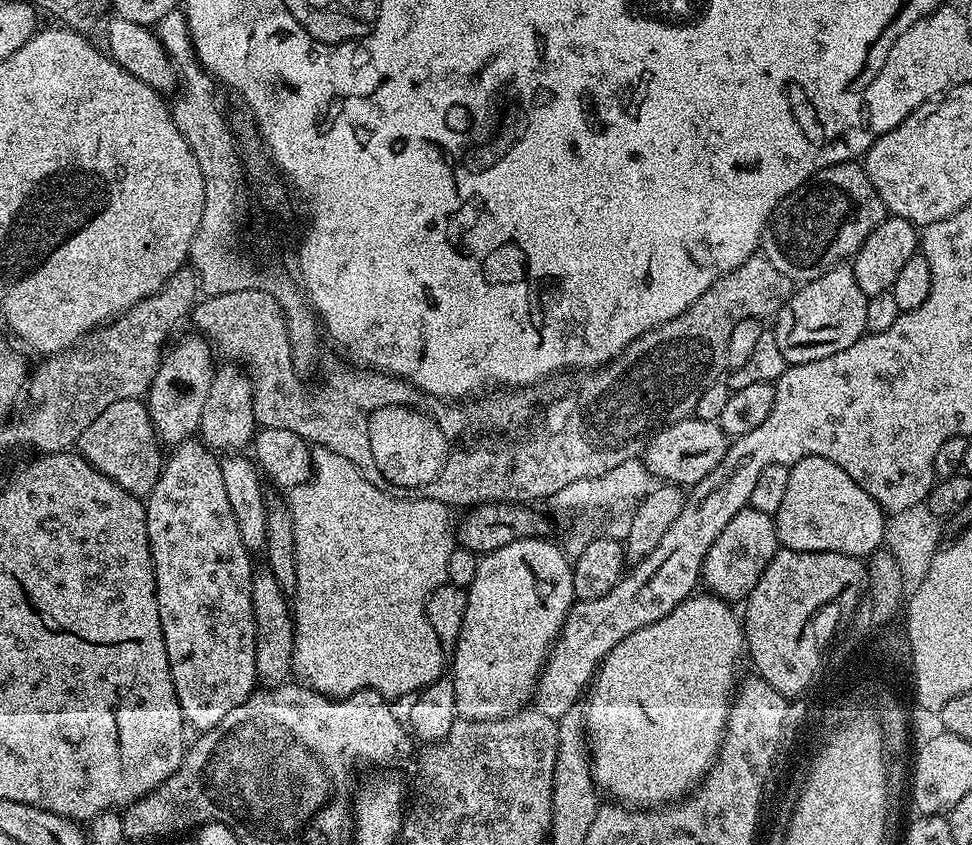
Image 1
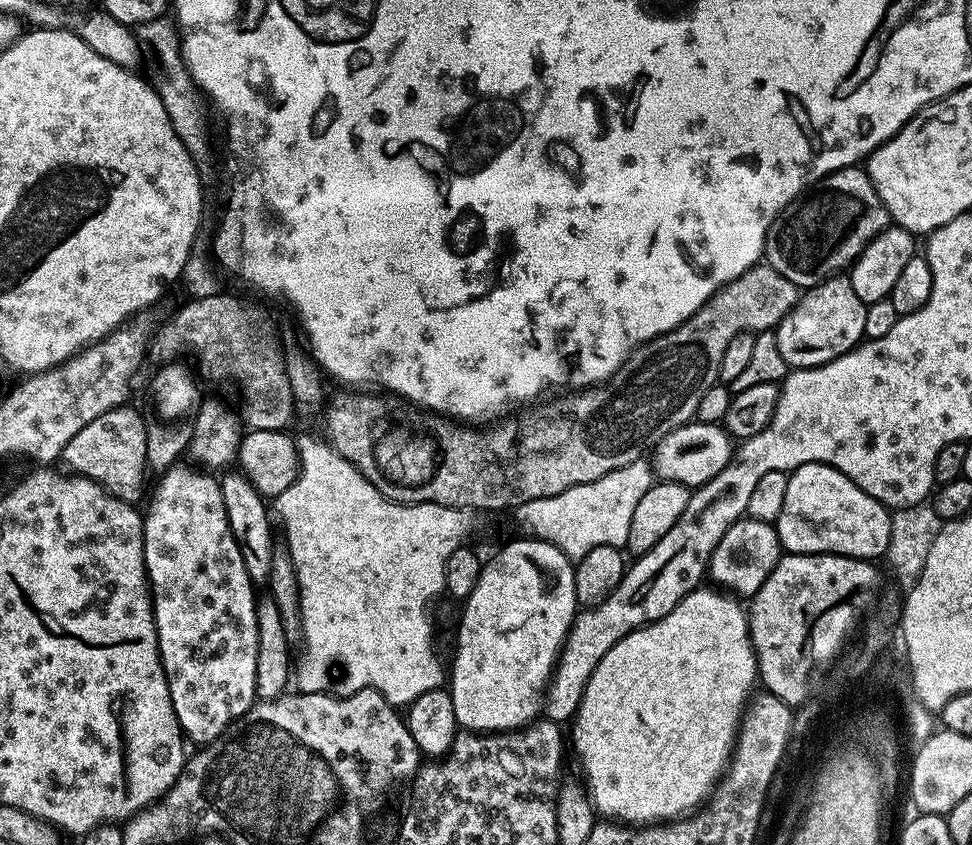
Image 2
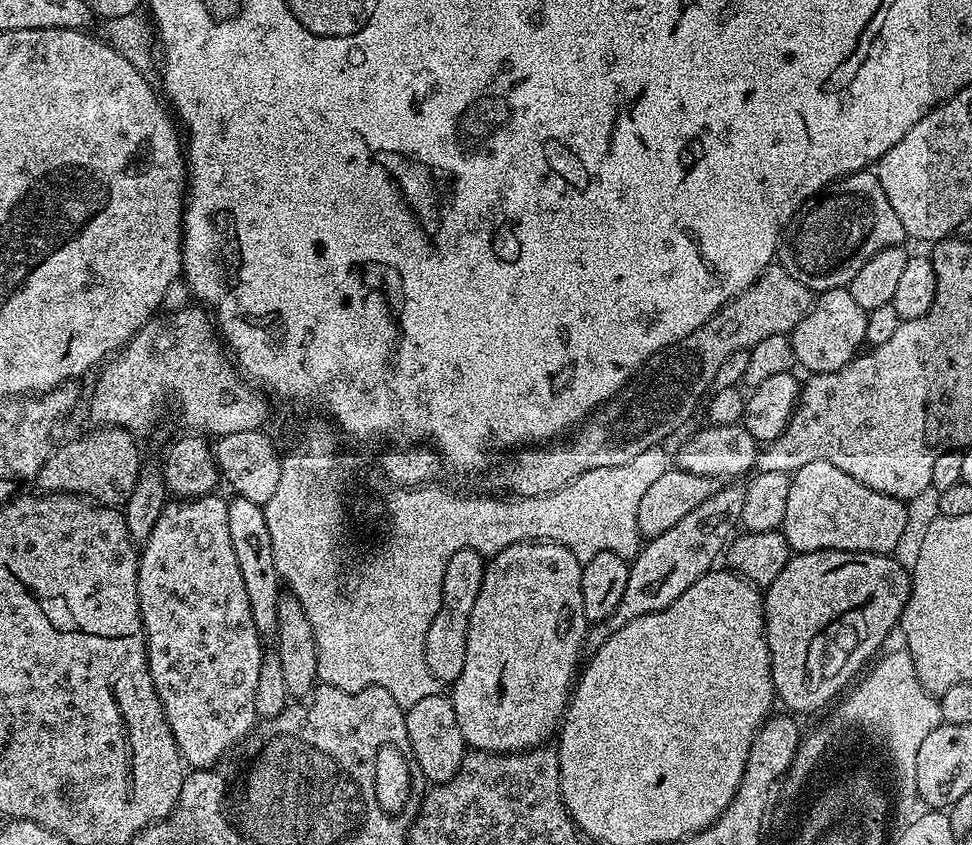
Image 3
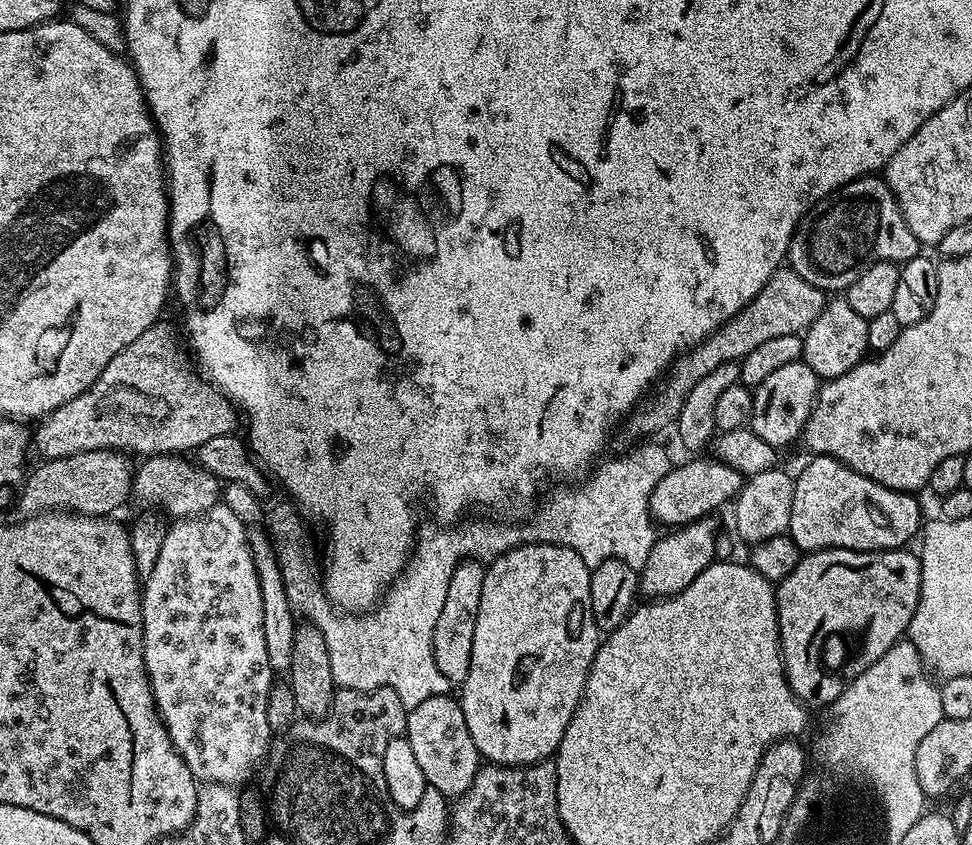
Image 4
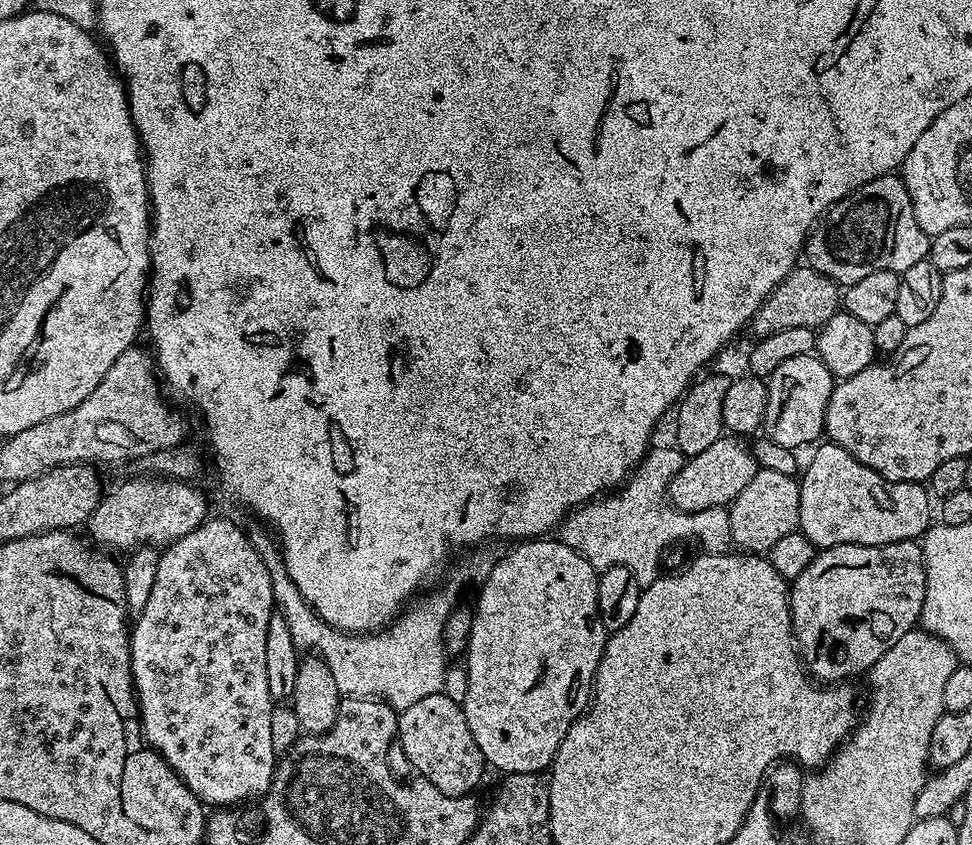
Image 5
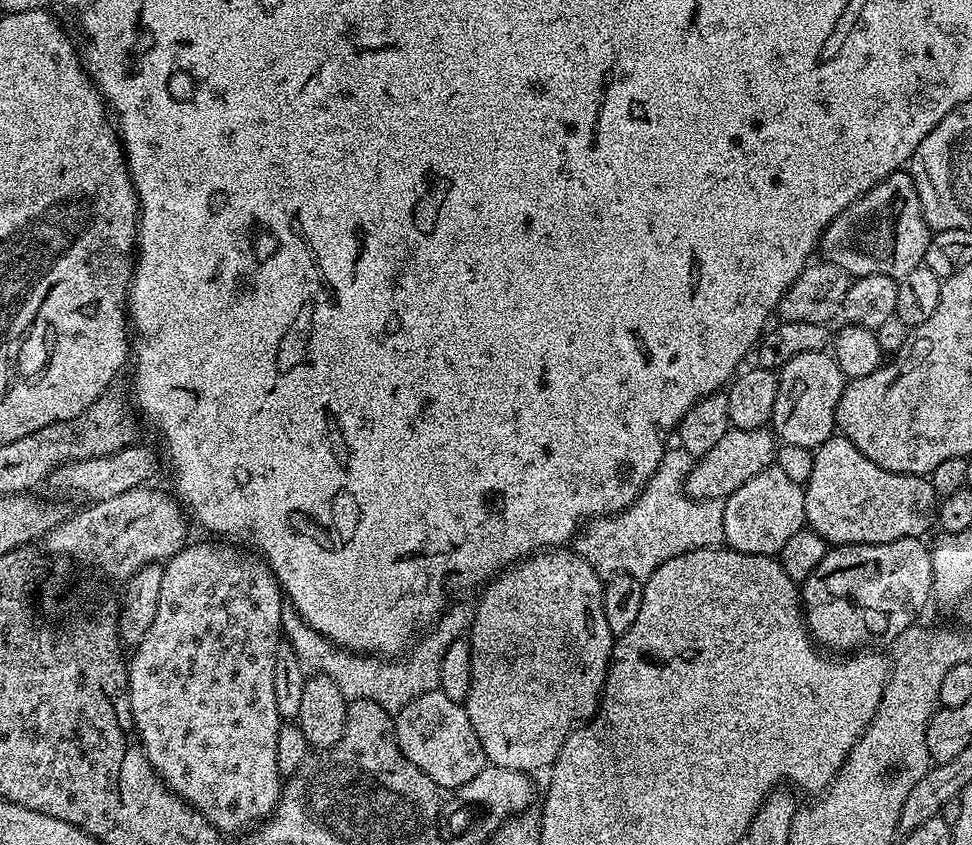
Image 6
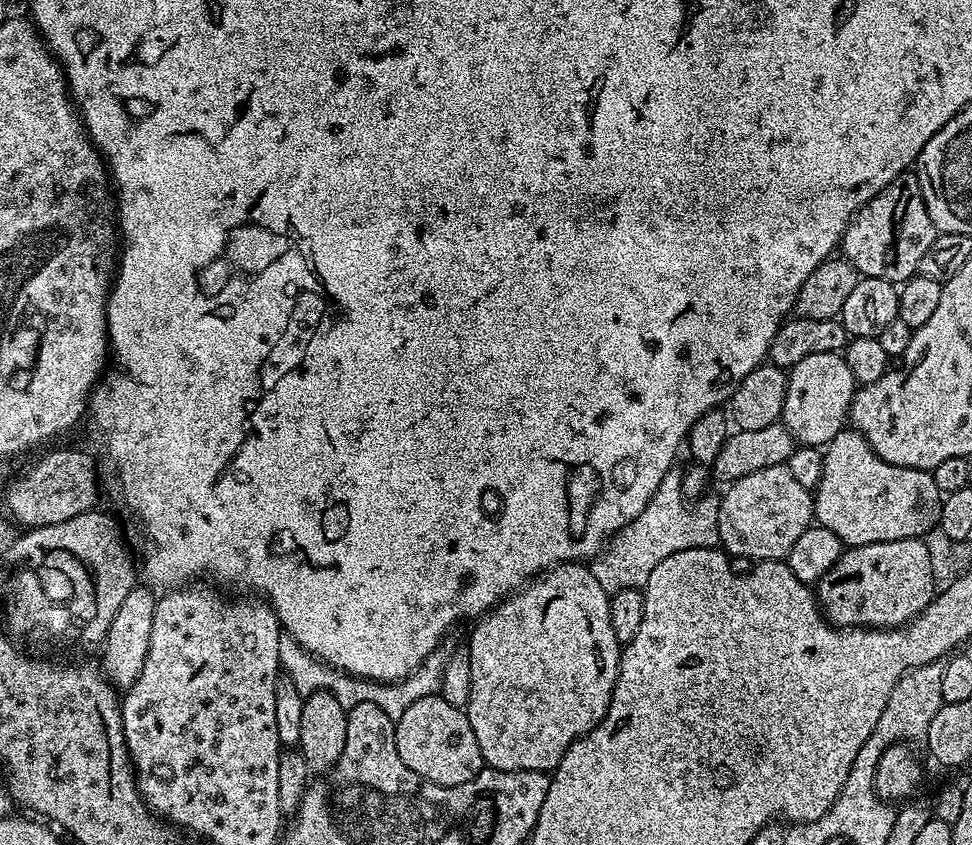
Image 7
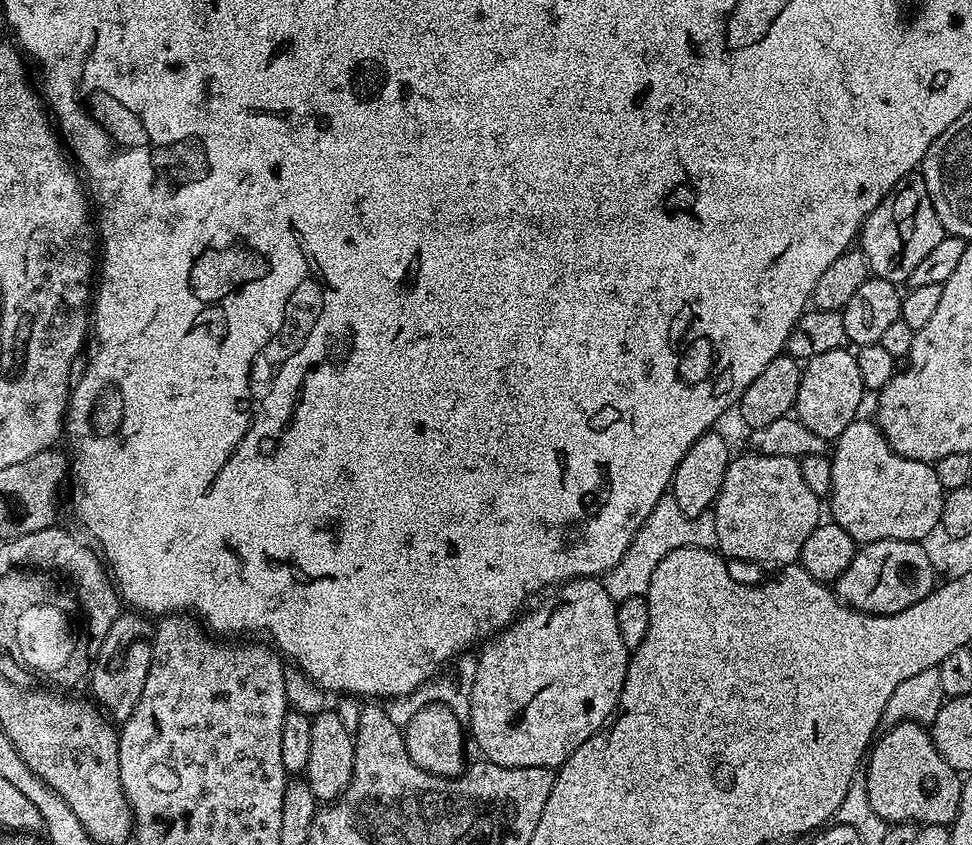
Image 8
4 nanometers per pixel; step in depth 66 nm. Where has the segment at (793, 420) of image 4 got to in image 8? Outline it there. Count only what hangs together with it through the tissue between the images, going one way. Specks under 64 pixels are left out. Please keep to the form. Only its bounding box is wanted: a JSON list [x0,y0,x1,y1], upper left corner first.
[794,347,866,442]

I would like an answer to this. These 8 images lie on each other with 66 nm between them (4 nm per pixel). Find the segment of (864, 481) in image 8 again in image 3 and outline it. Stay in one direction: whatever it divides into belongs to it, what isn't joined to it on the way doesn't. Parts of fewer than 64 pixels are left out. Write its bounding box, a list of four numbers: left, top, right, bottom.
[782,462,909,554]

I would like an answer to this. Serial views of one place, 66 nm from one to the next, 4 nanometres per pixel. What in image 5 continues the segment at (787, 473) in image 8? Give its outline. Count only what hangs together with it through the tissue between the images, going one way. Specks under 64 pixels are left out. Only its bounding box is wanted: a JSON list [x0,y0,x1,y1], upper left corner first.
[728,468,800,554]

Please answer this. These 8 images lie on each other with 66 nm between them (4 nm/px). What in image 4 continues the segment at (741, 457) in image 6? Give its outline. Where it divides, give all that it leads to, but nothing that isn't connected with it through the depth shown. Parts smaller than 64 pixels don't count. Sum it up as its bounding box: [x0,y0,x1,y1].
[650,458,745,526]

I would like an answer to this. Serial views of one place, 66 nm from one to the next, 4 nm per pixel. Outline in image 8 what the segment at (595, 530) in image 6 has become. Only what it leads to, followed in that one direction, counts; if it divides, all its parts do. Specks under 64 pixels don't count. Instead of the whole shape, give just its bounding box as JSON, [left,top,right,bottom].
[602,494,715,602]

